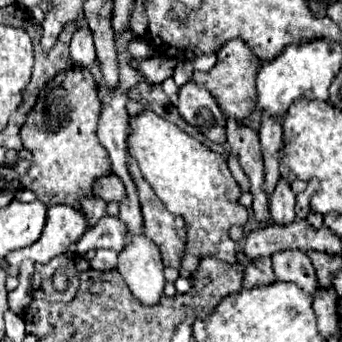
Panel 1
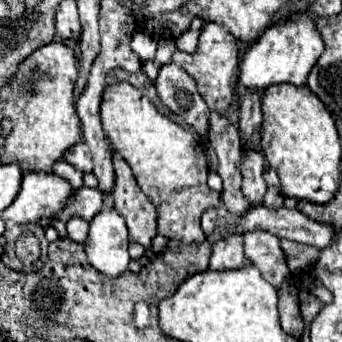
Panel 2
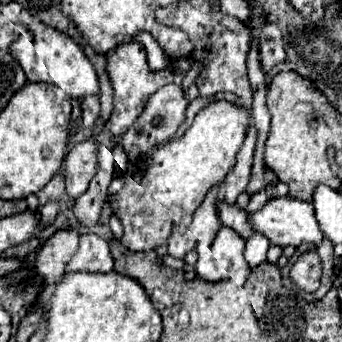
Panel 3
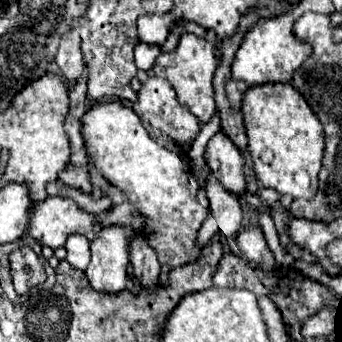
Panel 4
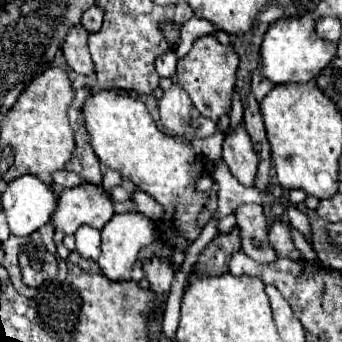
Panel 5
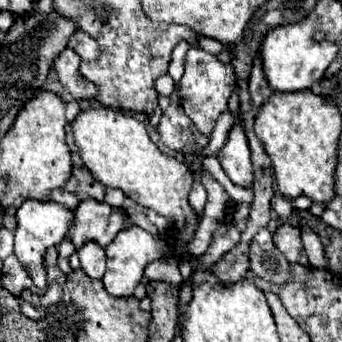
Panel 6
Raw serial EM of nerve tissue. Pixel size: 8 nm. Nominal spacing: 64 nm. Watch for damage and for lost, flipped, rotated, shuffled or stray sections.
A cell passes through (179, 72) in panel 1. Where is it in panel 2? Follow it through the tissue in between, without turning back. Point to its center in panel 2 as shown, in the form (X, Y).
(166, 47)

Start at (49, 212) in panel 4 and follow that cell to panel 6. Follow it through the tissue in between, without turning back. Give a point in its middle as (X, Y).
(93, 221)

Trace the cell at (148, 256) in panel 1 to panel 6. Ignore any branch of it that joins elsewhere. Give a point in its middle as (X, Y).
(127, 255)

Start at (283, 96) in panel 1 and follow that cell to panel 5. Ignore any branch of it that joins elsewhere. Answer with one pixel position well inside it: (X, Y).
(291, 54)

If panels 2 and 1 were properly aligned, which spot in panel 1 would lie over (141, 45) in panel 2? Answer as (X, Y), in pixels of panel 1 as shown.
(160, 68)

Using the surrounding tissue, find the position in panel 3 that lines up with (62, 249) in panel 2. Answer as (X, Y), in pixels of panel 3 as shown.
(271, 274)

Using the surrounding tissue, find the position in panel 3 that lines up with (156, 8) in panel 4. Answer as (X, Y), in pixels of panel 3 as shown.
(171, 19)

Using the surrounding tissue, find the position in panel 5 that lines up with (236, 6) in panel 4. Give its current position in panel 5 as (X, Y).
(255, 9)

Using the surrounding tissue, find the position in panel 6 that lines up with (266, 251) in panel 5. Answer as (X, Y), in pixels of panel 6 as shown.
(271, 262)

